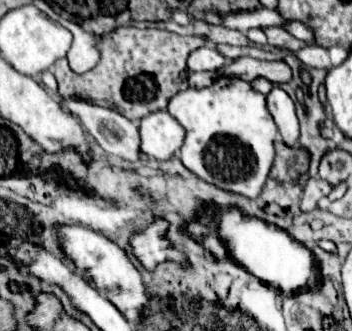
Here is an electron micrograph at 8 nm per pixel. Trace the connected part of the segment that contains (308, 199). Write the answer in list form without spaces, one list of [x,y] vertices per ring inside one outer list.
[[[309,180],[305,184],[305,194],[303,194],[303,200],[301,200],[301,210],[303,212],[311,212],[317,208],[317,202],[321,196],[329,194],[331,192],[331,186],[325,182],[325,180]]]

